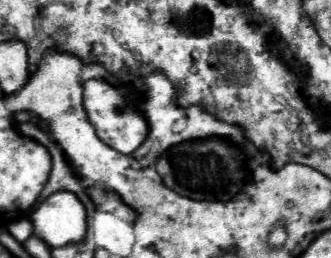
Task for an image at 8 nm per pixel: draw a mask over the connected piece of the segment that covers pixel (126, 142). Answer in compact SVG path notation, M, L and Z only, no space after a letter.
M88 79L82 85L84 89L84 111L88 121L92 123L92 127L96 129L96 135L110 145L112 149L116 149L122 155L130 155L134 153L148 137L148 123L144 119L142 113L138 113L136 109L124 109L122 111L122 103L124 103L124 95L138 95L134 93L132 85L110 85L106 79Z

